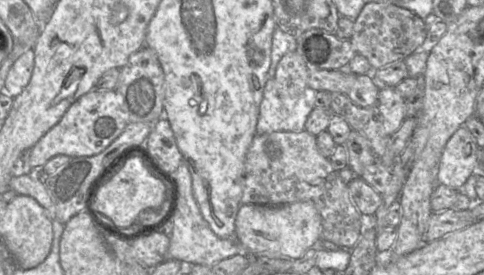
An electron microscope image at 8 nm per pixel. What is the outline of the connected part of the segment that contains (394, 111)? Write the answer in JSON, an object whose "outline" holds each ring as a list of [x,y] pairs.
{"outline":[[[395,88],[379,91],[376,107],[381,115],[385,134],[391,136],[406,118],[405,98]]]}

